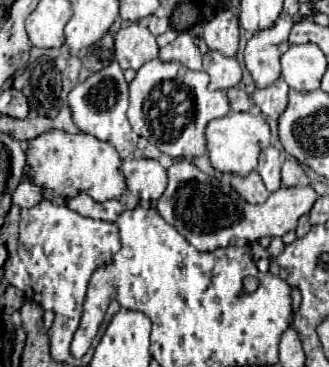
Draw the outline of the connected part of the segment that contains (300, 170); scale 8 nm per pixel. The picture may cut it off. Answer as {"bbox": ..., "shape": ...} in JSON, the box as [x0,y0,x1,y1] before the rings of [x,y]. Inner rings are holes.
{"bbox":[281,157,304,187],"shape":[[[288,157],[288,159],[284,161],[284,165],[282,165],[281,169],[282,185],[286,185],[286,187],[294,187],[294,185],[300,183],[302,175],[304,175],[304,167],[302,167],[296,159]]]}

